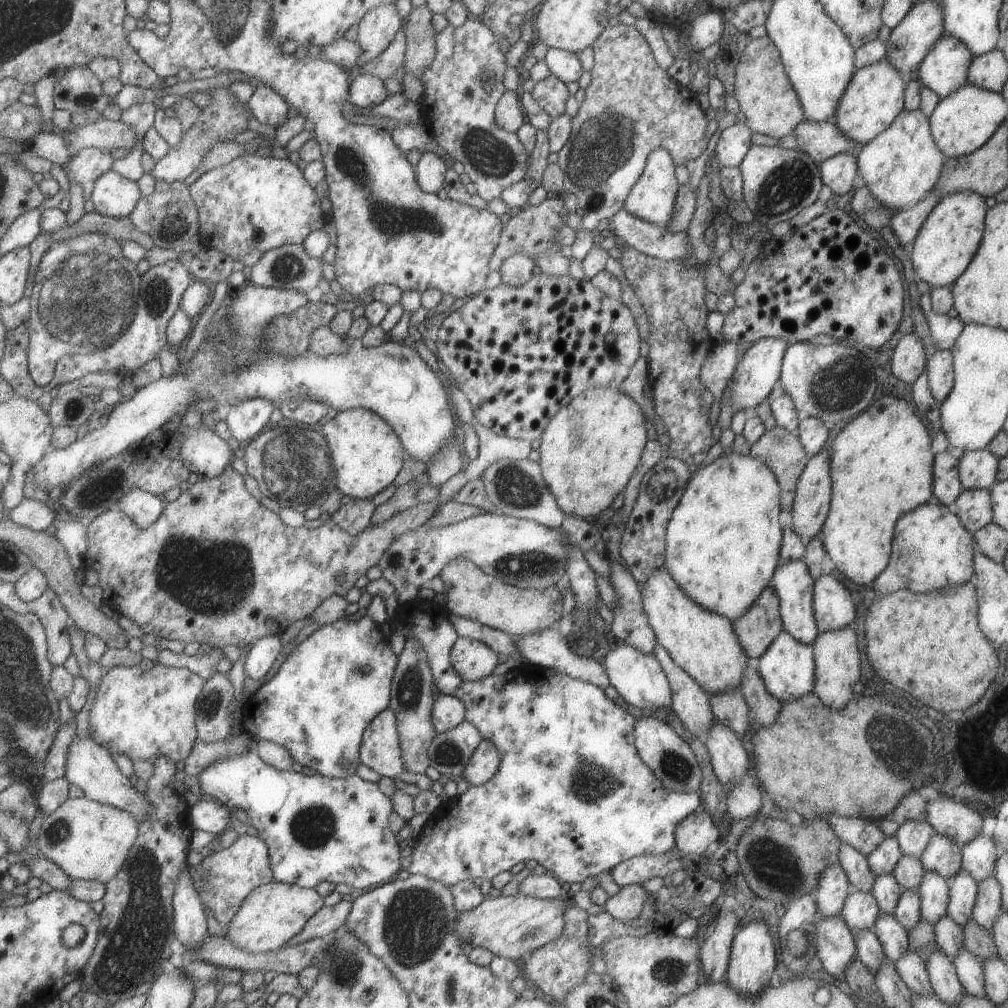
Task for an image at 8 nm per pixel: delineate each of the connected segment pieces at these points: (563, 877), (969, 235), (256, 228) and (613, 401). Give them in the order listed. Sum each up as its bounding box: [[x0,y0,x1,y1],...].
[[394,598,701,887],[910,191,986,288],[191,154,326,266],[538,388,648,519]]

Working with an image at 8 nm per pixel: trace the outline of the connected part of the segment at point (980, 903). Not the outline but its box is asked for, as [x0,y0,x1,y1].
[972,876,1001,931]

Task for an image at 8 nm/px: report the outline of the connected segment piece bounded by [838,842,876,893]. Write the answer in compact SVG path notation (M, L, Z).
M841 842L838 848L838 863L846 872L850 888L859 892L871 893L875 875L869 868L867 859L854 848Z

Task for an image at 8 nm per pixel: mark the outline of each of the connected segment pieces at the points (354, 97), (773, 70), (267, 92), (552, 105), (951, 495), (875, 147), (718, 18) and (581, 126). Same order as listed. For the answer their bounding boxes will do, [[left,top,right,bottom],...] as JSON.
[[348,74,388,112],[734,36,804,138],[247,85,290,128],[530,74,569,119],[932,450,963,507],[855,107,945,212],[688,10,724,51],[556,25,707,231]]

